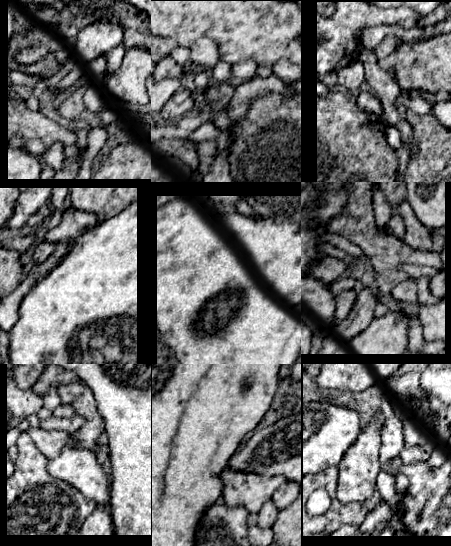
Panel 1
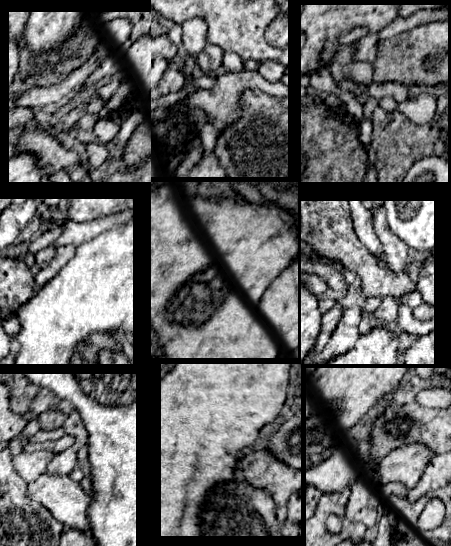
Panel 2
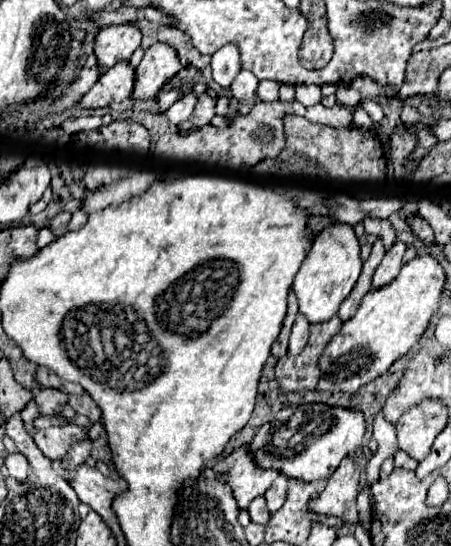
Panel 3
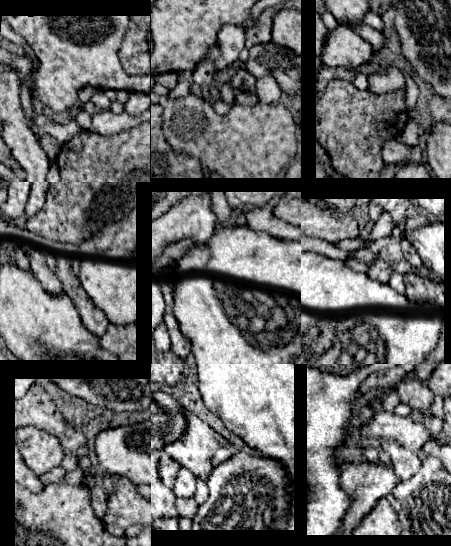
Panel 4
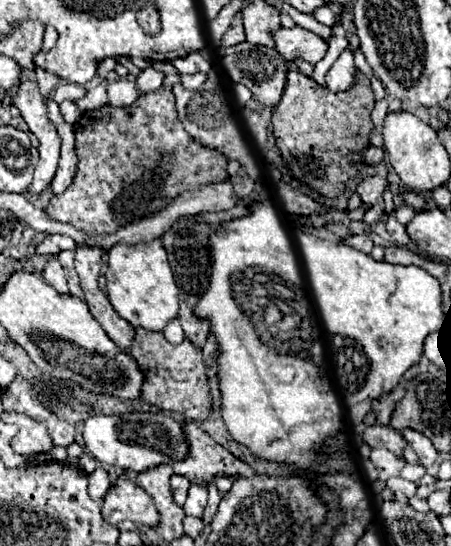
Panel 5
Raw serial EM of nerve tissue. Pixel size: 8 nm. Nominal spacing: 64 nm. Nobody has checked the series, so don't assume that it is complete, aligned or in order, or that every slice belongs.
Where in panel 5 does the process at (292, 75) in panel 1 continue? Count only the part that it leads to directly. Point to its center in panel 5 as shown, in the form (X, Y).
(148, 81)

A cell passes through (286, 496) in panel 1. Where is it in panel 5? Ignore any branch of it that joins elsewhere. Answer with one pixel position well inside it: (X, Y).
(179, 487)

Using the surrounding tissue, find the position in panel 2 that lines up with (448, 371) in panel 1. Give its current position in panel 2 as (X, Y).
(446, 384)

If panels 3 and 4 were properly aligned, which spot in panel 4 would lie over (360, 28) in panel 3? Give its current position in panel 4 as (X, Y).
(90, 34)

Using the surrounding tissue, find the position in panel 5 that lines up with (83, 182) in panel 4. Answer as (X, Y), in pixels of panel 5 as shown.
(115, 171)

